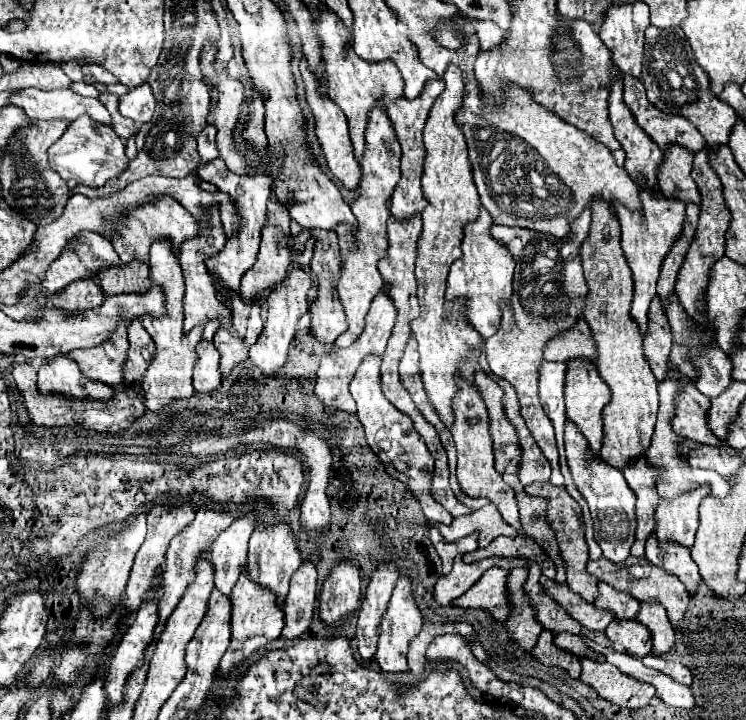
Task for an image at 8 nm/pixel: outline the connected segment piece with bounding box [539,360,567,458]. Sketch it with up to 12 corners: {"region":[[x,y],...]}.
{"region":[[541,362],[539,402],[555,426],[561,458],[565,364]]}

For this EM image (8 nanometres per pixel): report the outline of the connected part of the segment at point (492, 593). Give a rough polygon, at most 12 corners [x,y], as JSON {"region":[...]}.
{"region":[[489,568],[453,604],[485,608],[495,620],[511,612],[509,570]]}

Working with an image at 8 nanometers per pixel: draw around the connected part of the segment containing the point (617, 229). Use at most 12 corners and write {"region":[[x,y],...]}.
{"region":[[591,200],[585,320],[611,388],[601,456],[651,444],[657,380],[631,318],[633,278],[611,206]]}

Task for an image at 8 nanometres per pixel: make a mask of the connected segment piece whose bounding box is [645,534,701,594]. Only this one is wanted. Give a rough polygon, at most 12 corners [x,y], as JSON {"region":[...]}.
{"region":[[651,534],[645,556],[675,574],[689,594],[701,576],[687,546]]}

